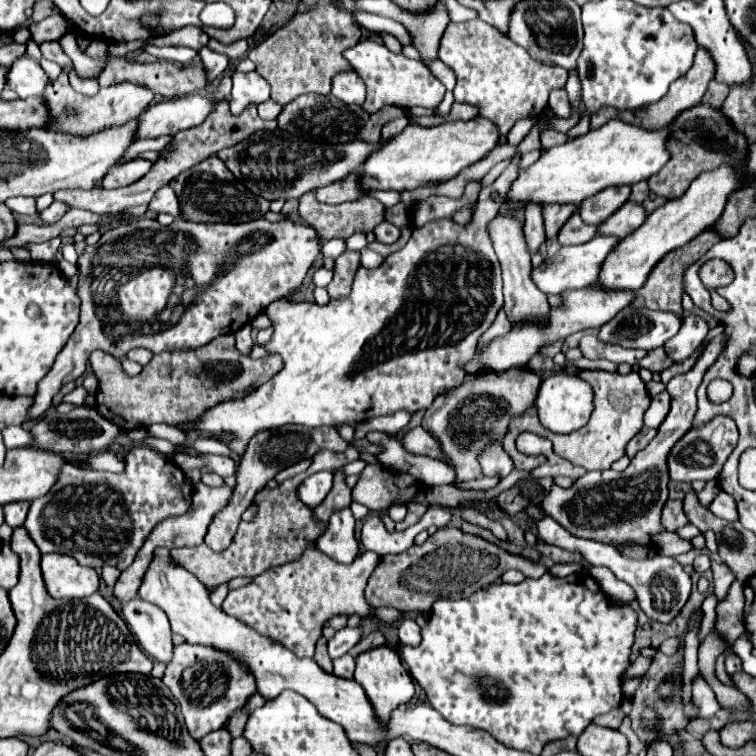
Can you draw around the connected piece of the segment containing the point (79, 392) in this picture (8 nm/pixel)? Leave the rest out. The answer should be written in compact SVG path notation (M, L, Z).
M81 385L81 386L76 387L69 394L65 395L62 401L79 406L79 405L82 405L84 403L87 395L88 395L87 391Z

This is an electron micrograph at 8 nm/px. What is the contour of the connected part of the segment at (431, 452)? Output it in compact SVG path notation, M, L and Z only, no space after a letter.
M422 427L410 429L408 433L402 435L400 439L404 443L404 449L408 449L408 453L418 453L418 455L426 455L426 457L434 457L440 459L440 445L430 437L428 431L424 431Z

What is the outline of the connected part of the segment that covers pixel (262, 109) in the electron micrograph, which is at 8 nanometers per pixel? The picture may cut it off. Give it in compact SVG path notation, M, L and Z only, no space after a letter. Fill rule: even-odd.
M268 99L268 101L258 105L258 115L260 117L278 117L280 111L282 111L282 107L276 101L272 101L272 99Z

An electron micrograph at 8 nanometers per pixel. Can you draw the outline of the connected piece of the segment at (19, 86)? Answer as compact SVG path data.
M20 57L12 63L8 71L8 87L18 93L20 99L26 97L40 97L44 87L50 83L46 71L40 67L38 61L30 57Z

